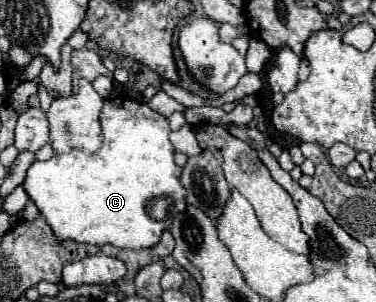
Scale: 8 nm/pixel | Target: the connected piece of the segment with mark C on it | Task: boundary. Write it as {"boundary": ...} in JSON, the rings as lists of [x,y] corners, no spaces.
{"boundary":[[[107,98],[101,110],[103,146],[95,154],[71,150],[67,154],[53,154],[45,162],[31,164],[23,182],[25,192],[39,208],[41,216],[51,226],[57,242],[73,240],[93,246],[111,244],[115,248],[153,248],[161,232],[171,226],[175,214],[185,210],[185,188],[179,182],[181,168],[173,162],[173,146],[169,142],[167,118],[151,110],[145,102],[131,98]]]}

